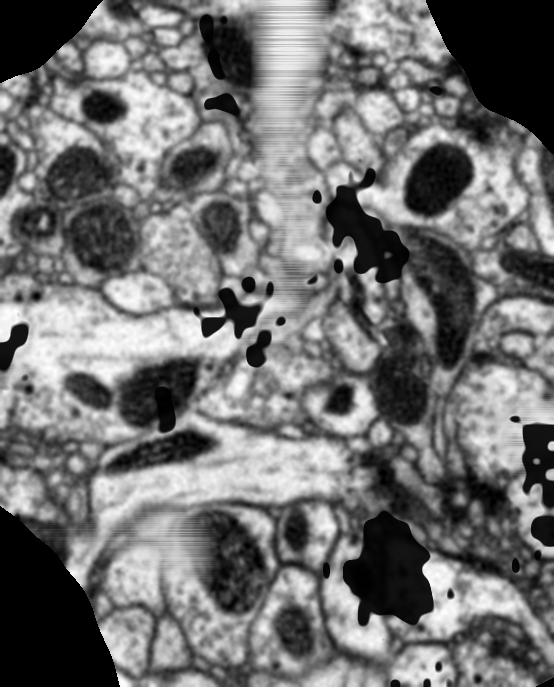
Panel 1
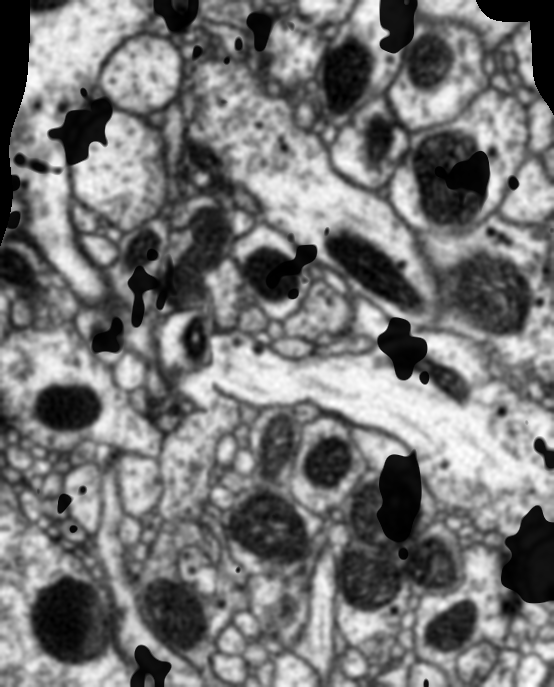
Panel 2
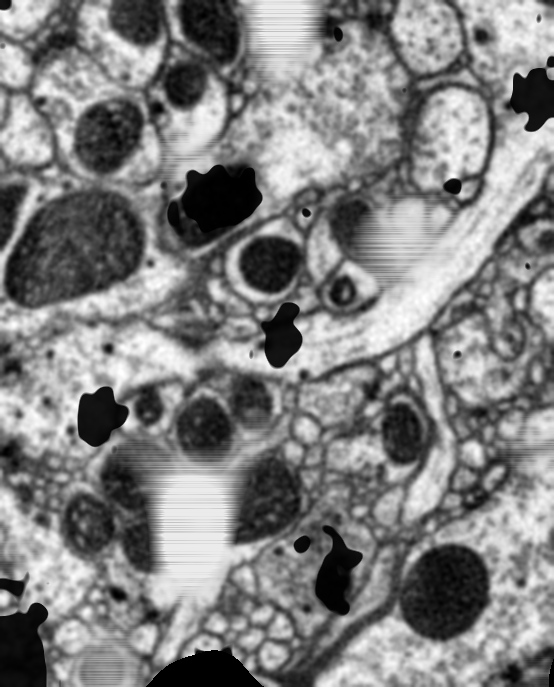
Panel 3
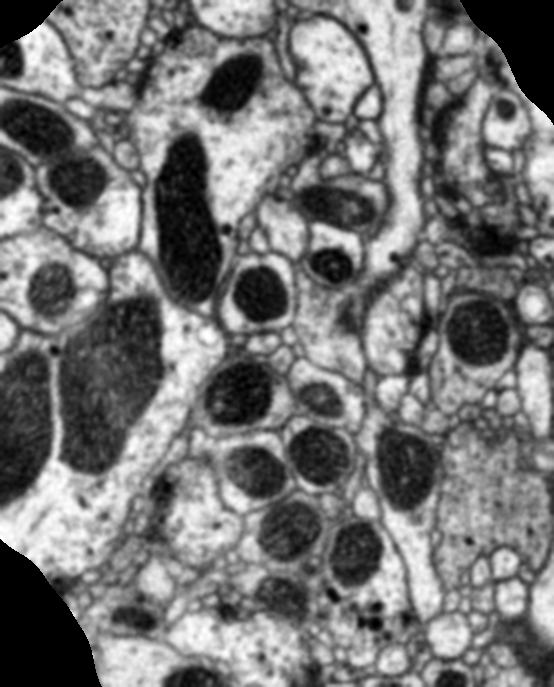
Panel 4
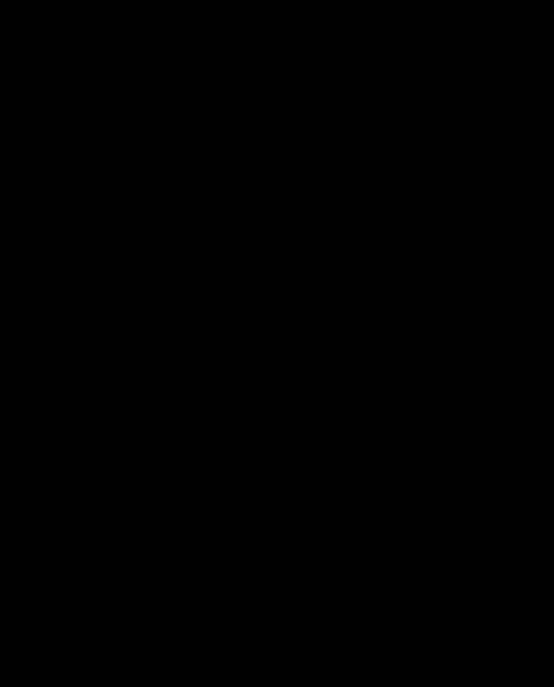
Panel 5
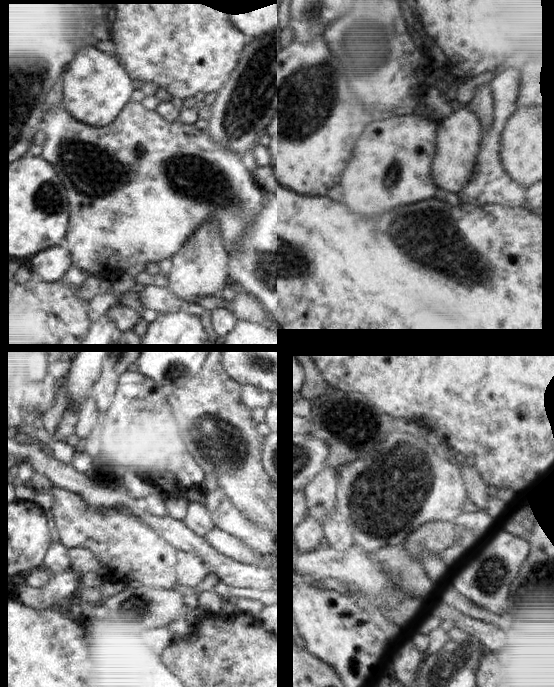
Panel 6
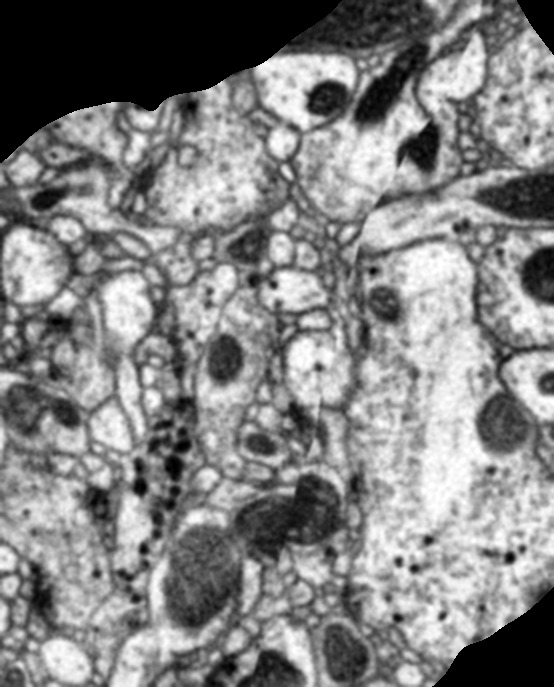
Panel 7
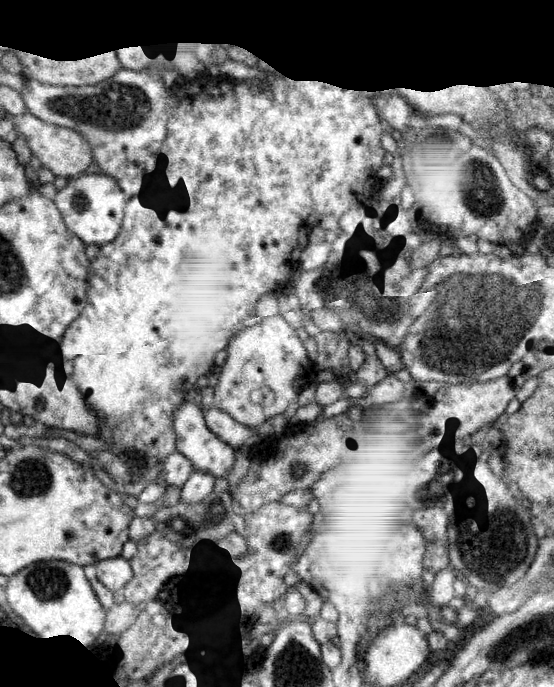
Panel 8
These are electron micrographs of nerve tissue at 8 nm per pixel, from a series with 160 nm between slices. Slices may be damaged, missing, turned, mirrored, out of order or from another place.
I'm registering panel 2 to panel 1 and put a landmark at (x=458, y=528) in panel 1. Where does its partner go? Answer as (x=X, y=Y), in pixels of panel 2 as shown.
(x=234, y=94)

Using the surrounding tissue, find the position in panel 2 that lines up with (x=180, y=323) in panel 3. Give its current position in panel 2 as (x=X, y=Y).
(x=356, y=348)

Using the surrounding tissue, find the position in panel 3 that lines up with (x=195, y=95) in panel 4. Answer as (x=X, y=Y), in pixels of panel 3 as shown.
(x=342, y=71)

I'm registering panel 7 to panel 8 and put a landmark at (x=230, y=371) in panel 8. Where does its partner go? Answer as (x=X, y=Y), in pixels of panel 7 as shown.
(x=348, y=341)

